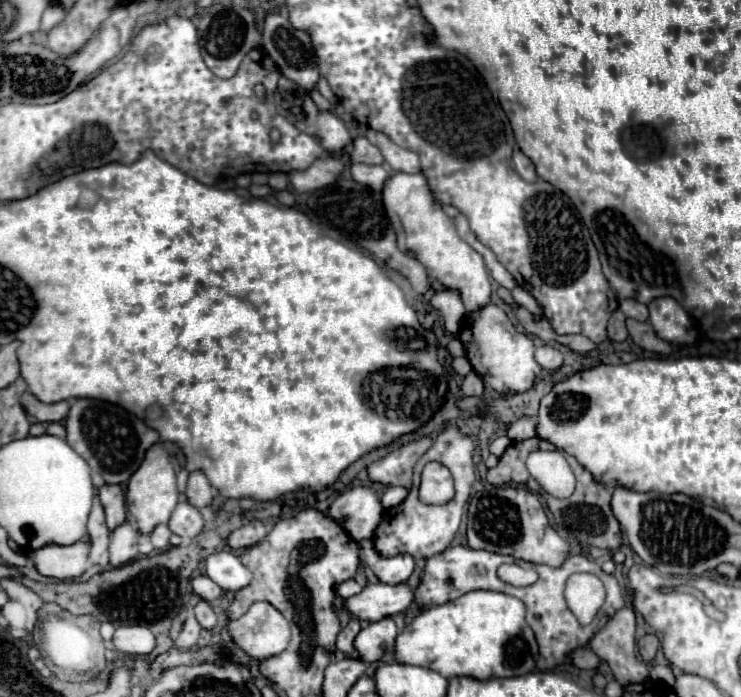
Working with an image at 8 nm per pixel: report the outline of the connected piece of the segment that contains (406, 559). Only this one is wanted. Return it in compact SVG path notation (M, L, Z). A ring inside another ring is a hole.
M372 540L360 542L360 558L366 562L366 566L372 568L372 572L378 576L380 582L386 584L400 584L410 578L414 572L414 558L408 554L398 554L394 558L382 558L376 550Z

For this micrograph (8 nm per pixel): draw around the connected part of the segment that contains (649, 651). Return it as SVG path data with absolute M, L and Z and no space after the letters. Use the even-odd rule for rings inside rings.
M646 634L646 636L642 636L638 640L638 650L640 650L640 654L642 654L642 658L646 662L654 660L654 656L658 652L658 646L660 646L660 642L658 642L658 636L656 634Z

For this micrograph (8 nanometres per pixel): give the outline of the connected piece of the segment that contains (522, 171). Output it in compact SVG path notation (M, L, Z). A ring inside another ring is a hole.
M514 148L512 162L514 162L514 168L516 168L516 172L520 174L520 178L522 178L522 180L526 180L526 182L536 182L536 180L538 180L532 160L530 160L528 156L524 156L518 148Z

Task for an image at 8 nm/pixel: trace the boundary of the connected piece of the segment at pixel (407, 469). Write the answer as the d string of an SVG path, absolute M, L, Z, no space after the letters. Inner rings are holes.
M422 436L406 446L392 450L388 456L372 462L368 466L368 476L372 482L380 482L386 486L412 486L412 468L416 460L432 446L430 436Z

